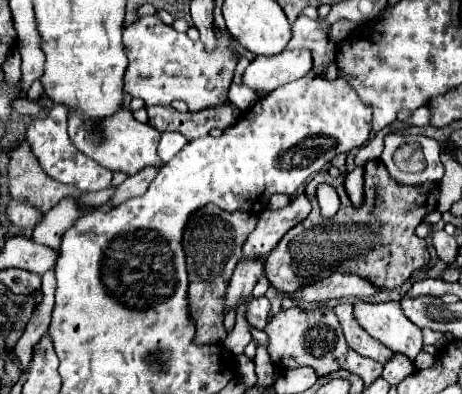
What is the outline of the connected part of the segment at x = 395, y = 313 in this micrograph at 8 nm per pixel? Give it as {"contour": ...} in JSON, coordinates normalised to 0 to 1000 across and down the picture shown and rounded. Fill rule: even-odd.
{"contour":[[[771,766],[766,792],[784,832],[848,893],[866,893],[883,904],[883,914],[896,914],[913,888],[913,838],[874,807],[866,766]]]}

